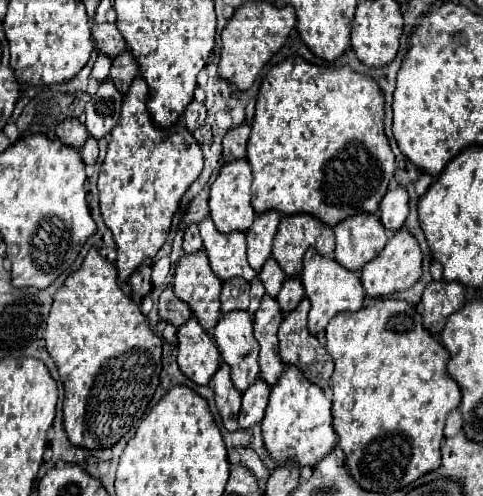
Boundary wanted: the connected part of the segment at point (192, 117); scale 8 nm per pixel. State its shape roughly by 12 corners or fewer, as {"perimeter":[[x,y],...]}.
{"perimeter":[[191,101],[183,123],[193,133],[205,121],[203,103]]}

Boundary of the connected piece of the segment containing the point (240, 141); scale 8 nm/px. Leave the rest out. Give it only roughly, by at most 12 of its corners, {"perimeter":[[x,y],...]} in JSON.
{"perimeter":[[243,123],[225,135],[223,161],[245,159],[251,127]]}

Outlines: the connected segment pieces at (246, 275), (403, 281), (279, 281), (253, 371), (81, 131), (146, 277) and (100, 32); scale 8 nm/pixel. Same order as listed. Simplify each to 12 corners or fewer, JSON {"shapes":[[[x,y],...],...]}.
{"shapes":[[[199,223],[213,273],[255,279],[245,233],[223,235]],[[403,227],[361,269],[369,297],[421,277],[421,249]],[[273,259],[263,265],[259,281],[275,299],[285,273]],[[247,311],[223,313],[213,329],[233,387],[259,377],[259,345]],[[79,121],[57,125],[57,139],[81,151],[87,129]],[[143,263],[129,279],[131,293],[151,293],[151,265]],[[115,23],[91,27],[95,49],[111,59],[125,41]]]}

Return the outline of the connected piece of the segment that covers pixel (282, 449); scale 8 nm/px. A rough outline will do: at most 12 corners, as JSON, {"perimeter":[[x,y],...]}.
{"perimeter":[[287,367],[261,421],[277,465],[337,445],[331,401]]}

